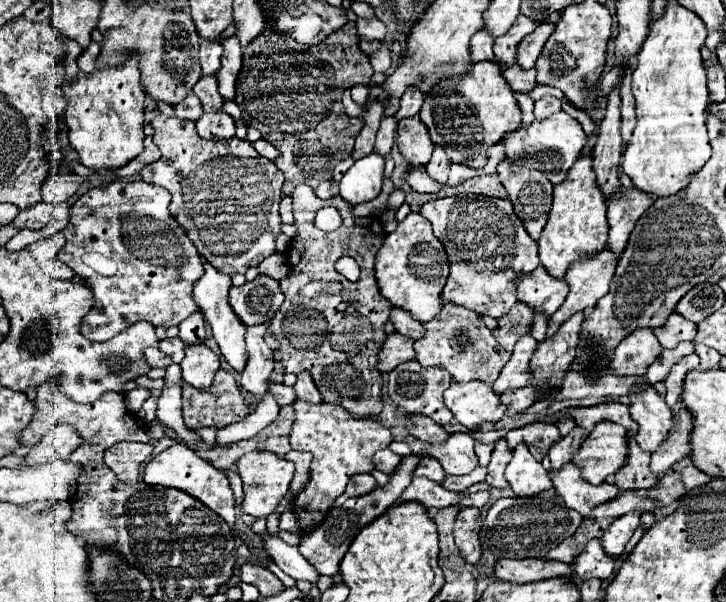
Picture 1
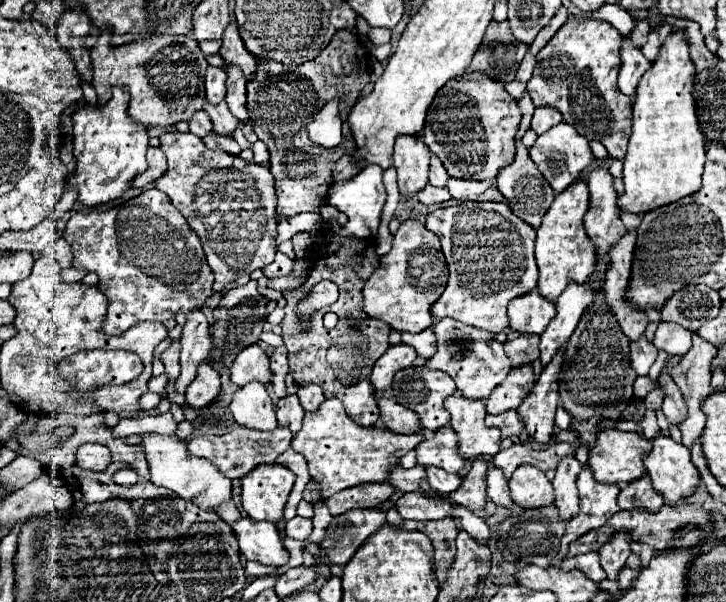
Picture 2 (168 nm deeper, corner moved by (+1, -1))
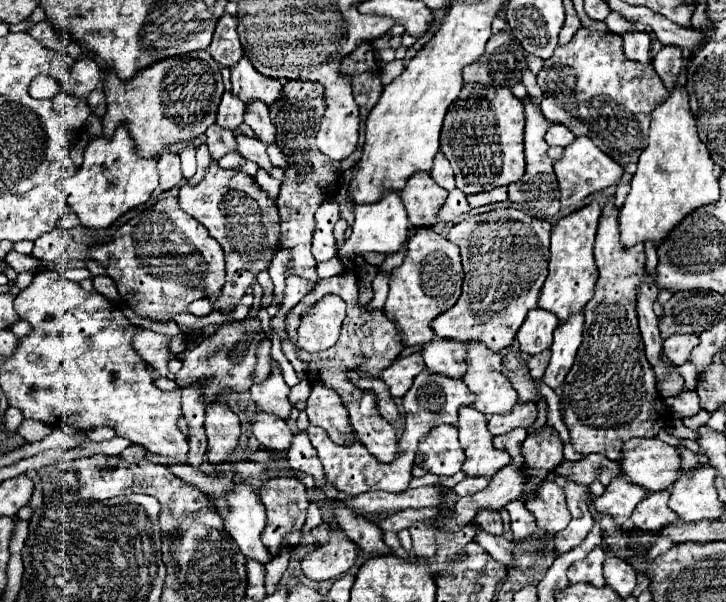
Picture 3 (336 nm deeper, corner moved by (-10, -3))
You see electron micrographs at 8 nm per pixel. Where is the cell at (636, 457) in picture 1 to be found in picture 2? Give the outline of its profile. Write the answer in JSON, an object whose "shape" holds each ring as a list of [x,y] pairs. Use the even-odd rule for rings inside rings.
{"shape":[[[643,474],[641,478],[629,482],[621,492],[619,492],[619,508],[635,508],[635,506],[643,506],[649,512],[657,512],[663,504],[665,498],[653,490],[651,482],[649,482],[649,474]]]}

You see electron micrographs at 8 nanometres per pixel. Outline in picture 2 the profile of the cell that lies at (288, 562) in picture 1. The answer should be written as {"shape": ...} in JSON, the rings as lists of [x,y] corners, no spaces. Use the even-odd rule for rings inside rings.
{"shape":[[[243,516],[233,526],[233,532],[239,538],[239,550],[247,560],[275,568],[289,564],[289,550],[283,546],[279,530],[273,522],[253,522],[251,518]]]}

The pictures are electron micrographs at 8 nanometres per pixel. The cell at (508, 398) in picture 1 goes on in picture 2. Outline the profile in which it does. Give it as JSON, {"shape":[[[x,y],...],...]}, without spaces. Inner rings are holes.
{"shape":[[[509,410],[509,412],[503,412],[498,415],[488,414],[485,418],[485,424],[501,428],[503,436],[513,436],[513,434],[519,436],[521,430],[523,430],[523,420],[517,414],[517,410]]]}

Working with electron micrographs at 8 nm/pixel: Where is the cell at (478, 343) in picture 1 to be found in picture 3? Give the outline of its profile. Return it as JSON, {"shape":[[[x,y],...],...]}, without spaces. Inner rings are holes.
{"shape":[[[466,344],[466,350],[468,372],[464,384],[478,396],[474,408],[484,416],[508,414],[516,404],[516,390],[500,372],[504,354],[488,352],[484,344]]]}

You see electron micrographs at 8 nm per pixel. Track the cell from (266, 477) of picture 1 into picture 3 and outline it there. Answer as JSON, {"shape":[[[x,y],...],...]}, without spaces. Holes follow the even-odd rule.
{"shape":[[[272,478],[262,486],[260,500],[262,500],[262,504],[266,508],[266,516],[268,516],[266,528],[262,532],[262,542],[268,548],[268,552],[272,556],[278,556],[278,552],[284,546],[296,548],[300,544],[300,536],[286,536],[286,534],[300,534],[300,530],[304,528],[306,512],[308,512],[308,506],[310,506],[304,484],[296,478]]]}

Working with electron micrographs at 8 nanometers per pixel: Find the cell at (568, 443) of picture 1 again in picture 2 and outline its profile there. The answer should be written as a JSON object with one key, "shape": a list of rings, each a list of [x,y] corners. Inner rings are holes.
{"shape":[[[565,456],[559,460],[553,478],[553,488],[555,488],[555,506],[559,508],[561,518],[573,518],[573,514],[577,514],[579,496],[577,496],[575,480],[581,468],[583,466],[575,456]]]}

